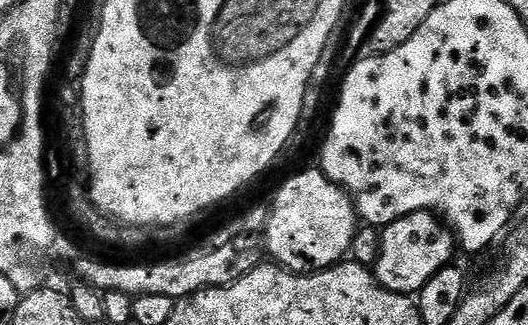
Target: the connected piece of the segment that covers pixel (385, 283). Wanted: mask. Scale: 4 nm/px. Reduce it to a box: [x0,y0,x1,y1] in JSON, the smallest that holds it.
[375,210,455,295]

